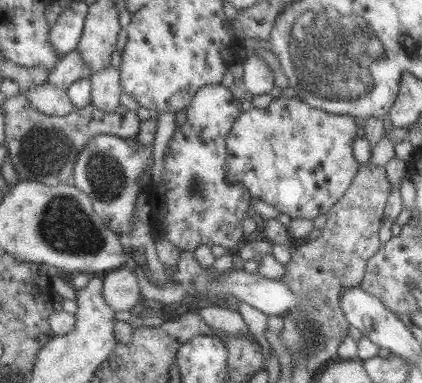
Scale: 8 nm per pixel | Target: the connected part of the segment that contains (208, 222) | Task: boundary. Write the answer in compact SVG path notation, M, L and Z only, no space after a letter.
M222 84L202 86L187 107L186 123L176 130L164 153L162 182L158 184L154 196L158 196L158 220L166 232L165 238L181 251L194 251L199 246L214 244L234 251L245 241L242 230L244 214L250 210L252 196L242 183L231 181L228 176L227 138L234 122L241 116L242 100L236 100L234 94Z

